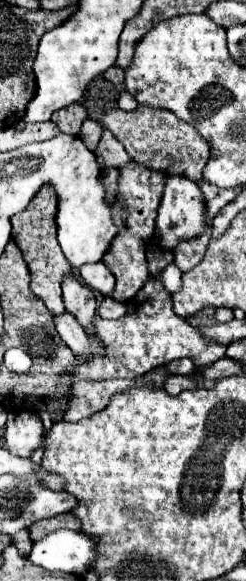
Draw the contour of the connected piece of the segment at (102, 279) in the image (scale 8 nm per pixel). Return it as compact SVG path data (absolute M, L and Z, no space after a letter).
M103 262L97 264L85 264L79 268L81 280L95 292L103 294L103 296L111 296L113 288L115 288L115 278L113 274L107 270L107 266Z

